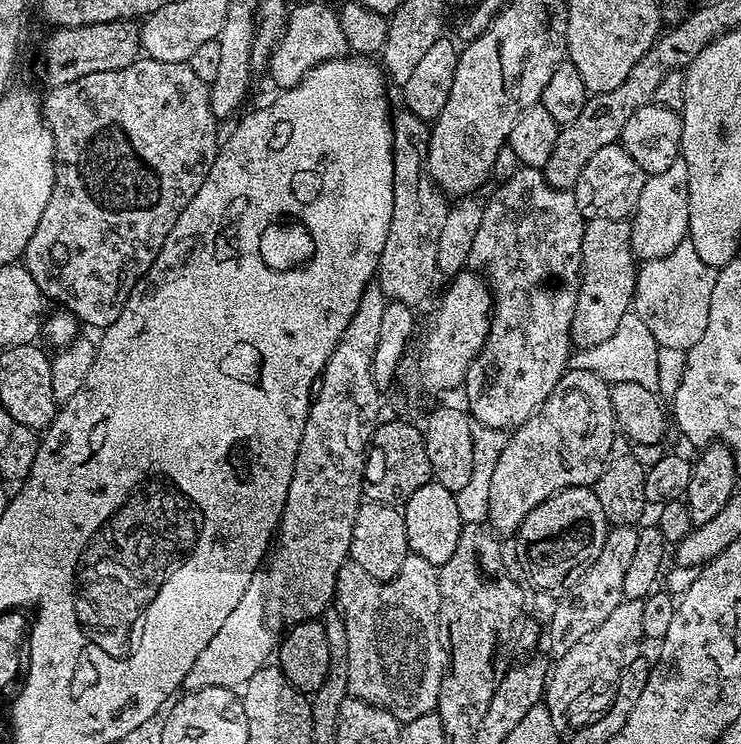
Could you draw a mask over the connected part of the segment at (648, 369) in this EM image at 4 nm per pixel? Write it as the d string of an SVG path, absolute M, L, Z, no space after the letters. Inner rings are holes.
M629 310L621 317L617 329L610 334L606 341L598 346L577 349L568 356L566 370L590 370L597 373L610 384L634 382L635 385L644 386L646 389L654 390L659 387L658 374L658 352L659 344L646 324L642 322L634 310Z

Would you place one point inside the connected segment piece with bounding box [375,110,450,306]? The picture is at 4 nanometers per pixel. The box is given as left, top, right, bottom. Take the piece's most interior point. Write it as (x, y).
(407, 270)

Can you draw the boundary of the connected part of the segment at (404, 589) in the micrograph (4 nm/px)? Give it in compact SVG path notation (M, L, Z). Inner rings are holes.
M411 554L406 558L406 562L402 562L402 570L398 570L398 574L393 580L375 580L374 578L370 578L370 574L366 574L366 570L362 570L362 566L351 562L344 563L338 570L334 604L346 626L346 662L348 663L349 693L351 693L355 699L365 700L365 702L374 705L376 708L386 709L390 714L394 714L396 720L401 722L407 722L414 718L422 718L422 714L434 712L436 710L436 703L438 702L440 687L444 681L444 673L446 671L449 653L446 651L446 644L442 639L440 595L438 594L439 577L440 573L437 565L426 562L426 558L418 558Z

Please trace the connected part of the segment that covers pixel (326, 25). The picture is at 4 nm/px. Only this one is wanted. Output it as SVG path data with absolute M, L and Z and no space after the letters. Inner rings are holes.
M300 4L288 13L288 23L281 31L266 65L277 89L293 88L314 66L324 60L332 60L349 51L346 34L342 34L337 11L324 4Z

